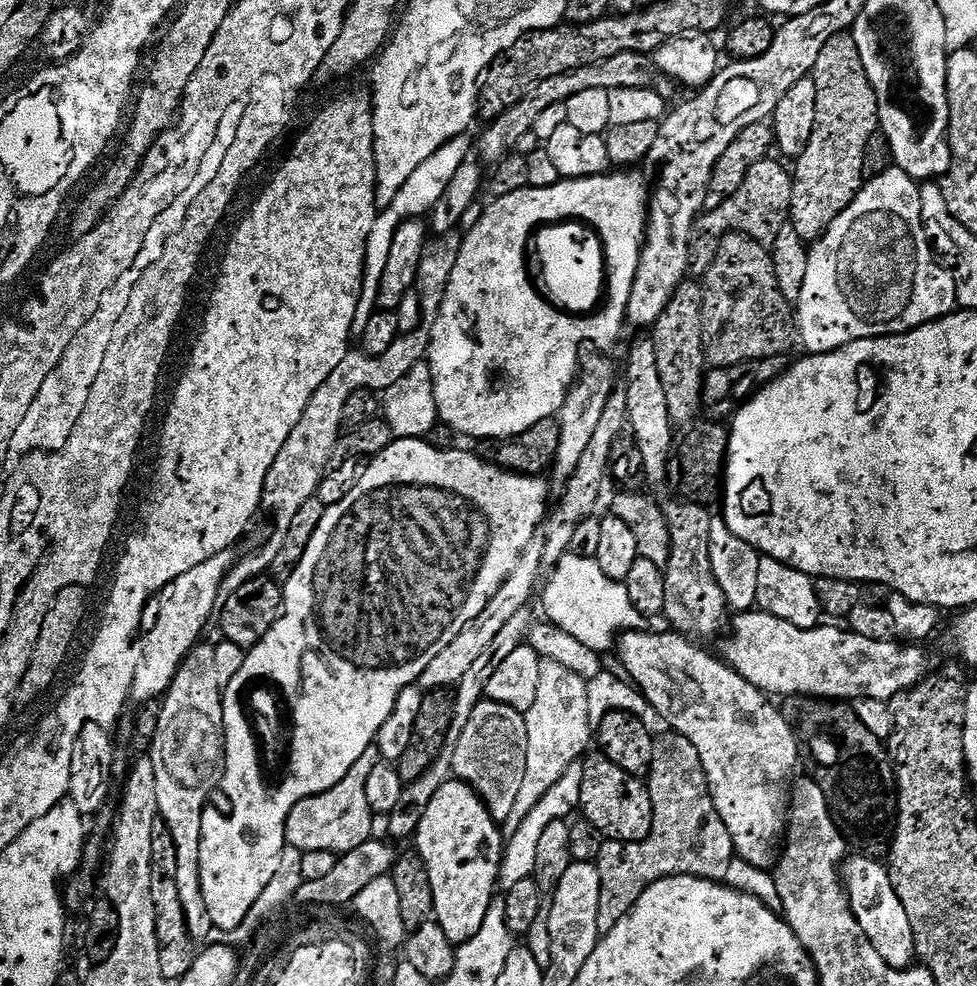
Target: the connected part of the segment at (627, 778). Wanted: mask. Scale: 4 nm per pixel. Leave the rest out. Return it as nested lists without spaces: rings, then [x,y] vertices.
[[[596,750],[582,760],[582,786],[579,811],[609,840],[645,840],[652,829],[652,803],[648,785],[639,776],[626,774],[622,766],[614,766],[610,758]]]

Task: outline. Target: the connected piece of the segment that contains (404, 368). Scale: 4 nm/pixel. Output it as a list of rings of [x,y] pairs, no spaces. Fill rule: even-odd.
[[[459,231],[447,232],[444,236],[429,239],[424,248],[414,285],[415,295],[420,295],[420,312],[424,315],[424,325],[413,332],[405,331],[397,336],[394,346],[390,346],[386,354],[367,356],[363,350],[349,351],[348,356],[342,358],[342,362],[338,362],[334,374],[330,374],[330,378],[326,378],[326,382],[322,382],[318,390],[314,390],[314,398],[310,398],[302,418],[298,418],[298,426],[290,430],[286,446],[278,450],[278,458],[274,458],[270,474],[266,474],[262,504],[265,509],[269,508],[276,515],[278,533],[285,534],[290,530],[291,519],[302,504],[320,492],[320,483],[323,482],[324,476],[326,477],[330,454],[342,435],[346,398],[350,398],[354,390],[363,388],[383,394],[394,382],[406,377],[414,366],[426,360],[432,341],[432,327],[442,310],[442,298],[446,298],[446,286],[450,282],[450,274],[454,274],[454,262],[458,262],[461,239]]]

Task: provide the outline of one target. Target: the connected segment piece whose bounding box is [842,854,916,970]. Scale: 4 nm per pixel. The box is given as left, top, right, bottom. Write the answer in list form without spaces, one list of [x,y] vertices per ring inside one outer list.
[[[852,854],[842,865],[842,879],[854,918],[858,918],[858,926],[862,926],[866,938],[870,938],[870,946],[882,954],[891,968],[903,970],[909,967],[916,956],[914,930],[910,930],[910,918],[906,918],[906,910],[902,902],[898,902],[887,867],[879,859]]]

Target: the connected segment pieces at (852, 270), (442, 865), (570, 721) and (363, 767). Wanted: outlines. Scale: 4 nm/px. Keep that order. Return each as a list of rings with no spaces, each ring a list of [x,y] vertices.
[[[898,167],[886,169],[881,176],[873,176],[860,189],[859,194],[834,218],[834,222],[824,232],[819,240],[815,241],[808,250],[808,265],[806,266],[806,283],[802,286],[802,294],[794,301],[794,323],[798,333],[798,340],[804,343],[804,352],[817,356],[823,352],[833,352],[850,342],[859,340],[873,340],[876,336],[900,336],[903,332],[913,332],[934,320],[941,320],[943,316],[950,316],[957,311],[956,283],[951,271],[945,268],[932,250],[931,242],[926,238],[926,230],[922,222],[922,202],[920,201],[921,185],[913,180]]]
[[[451,779],[444,784],[434,798],[430,798],[430,806],[426,806],[426,814],[418,822],[414,837],[414,851],[426,862],[426,870],[430,874],[430,886],[434,886],[434,920],[445,931],[450,943],[459,946],[474,938],[482,928],[486,919],[486,910],[497,895],[500,879],[500,862],[504,856],[505,837],[500,837],[501,825],[486,810],[480,795],[469,784],[461,780]]]
[[[540,661],[538,698],[534,698],[534,706],[530,706],[530,710],[524,713],[528,739],[526,779],[522,782],[522,791],[518,793],[518,802],[514,802],[510,821],[513,829],[522,826],[523,820],[539,806],[540,800],[566,774],[567,768],[589,751],[588,743],[594,740],[594,726],[586,706],[587,697],[588,681],[574,674],[574,670],[558,666],[558,662]]]
[[[368,748],[366,754],[362,754],[362,758],[354,762],[354,766],[350,766],[350,774],[346,774],[346,778],[338,782],[338,786],[298,802],[294,815],[286,818],[285,841],[294,841],[295,846],[304,852],[332,851],[343,854],[362,846],[362,842],[373,839],[374,813],[366,800],[366,782],[369,781],[374,766],[380,763],[382,759],[378,748]]]

